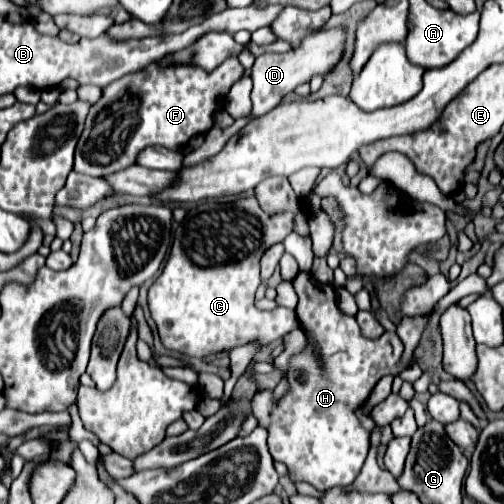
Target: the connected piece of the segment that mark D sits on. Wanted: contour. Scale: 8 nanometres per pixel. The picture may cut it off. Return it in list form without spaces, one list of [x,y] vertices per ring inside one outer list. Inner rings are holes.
[[[332,28],[332,30],[320,30],[308,36],[298,50],[288,50],[286,54],[262,54],[256,58],[252,66],[252,118],[260,118],[266,112],[270,112],[274,106],[280,104],[280,100],[292,92],[296,86],[308,82],[314,74],[324,76],[342,56],[342,46],[344,46],[344,28]]]

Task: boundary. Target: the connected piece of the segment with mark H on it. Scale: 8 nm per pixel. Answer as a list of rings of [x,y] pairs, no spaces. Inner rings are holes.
[[[298,272],[294,278],[294,290],[298,292],[298,320],[308,336],[308,348],[294,356],[290,360],[290,392],[280,400],[280,404],[274,406],[272,390],[262,390],[254,396],[252,412],[260,420],[260,426],[268,428],[268,448],[274,460],[280,460],[288,466],[290,478],[294,480],[306,480],[310,482],[316,490],[328,490],[332,486],[350,486],[368,456],[370,448],[370,430],[360,424],[360,420],[354,414],[354,408],[362,404],[376,382],[386,376],[386,374],[398,374],[400,368],[400,356],[404,350],[402,340],[394,332],[386,332],[380,338],[366,338],[362,336],[356,318],[346,316],[340,312],[336,304],[336,290],[332,284],[316,284],[314,276],[310,272]],[[314,346],[320,346],[322,356],[314,356]]]

